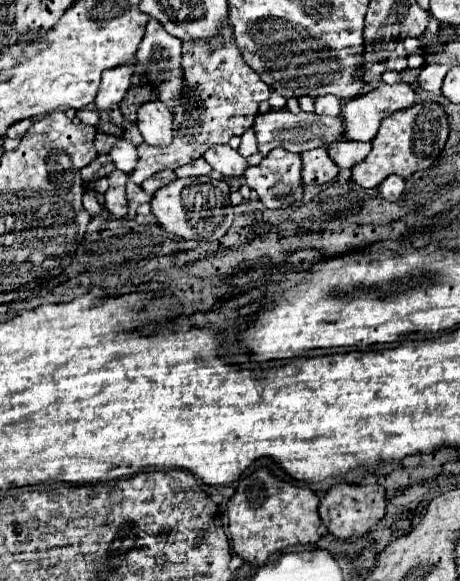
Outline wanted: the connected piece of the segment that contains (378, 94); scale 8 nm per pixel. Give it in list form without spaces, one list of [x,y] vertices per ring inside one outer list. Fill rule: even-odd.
[[[379,82],[373,90],[367,94],[347,100],[341,104],[341,118],[343,118],[343,138],[341,140],[357,140],[357,142],[371,142],[383,122],[383,118],[391,116],[397,110],[409,108],[415,102],[415,92],[409,84],[397,82],[397,84],[385,84]]]

